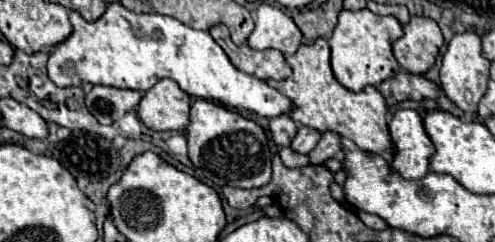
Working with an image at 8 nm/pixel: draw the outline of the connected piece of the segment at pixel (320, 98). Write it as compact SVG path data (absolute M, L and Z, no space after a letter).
M318 38L314 44L302 44L294 56L286 56L286 62L292 68L292 76L280 82L268 80L268 84L294 102L294 110L290 114L294 122L306 124L318 132L336 132L342 138L352 140L360 150L374 154L394 154L384 96L374 86L366 86L358 94L346 90L332 74L330 46L324 38Z

